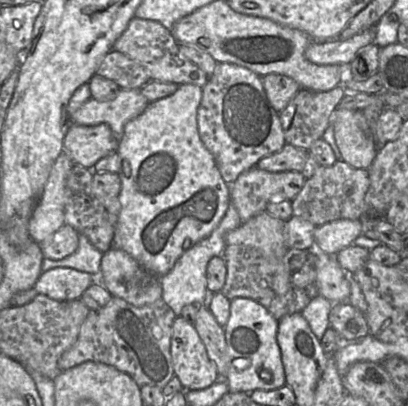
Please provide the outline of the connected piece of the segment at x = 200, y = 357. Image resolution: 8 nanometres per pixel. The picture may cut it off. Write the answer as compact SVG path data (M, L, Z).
M176 316L170 354L176 376L185 390L202 390L220 380L216 364L208 357L194 325Z

